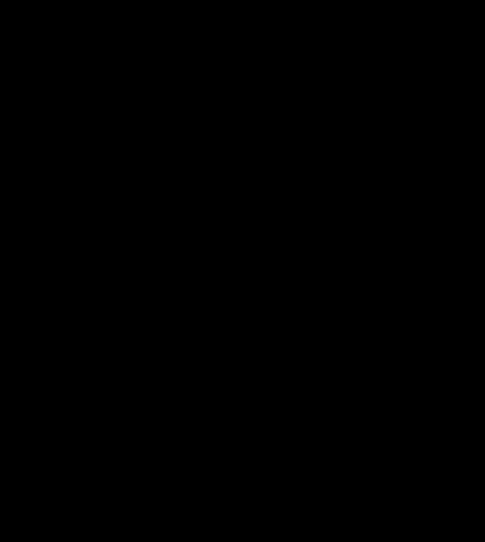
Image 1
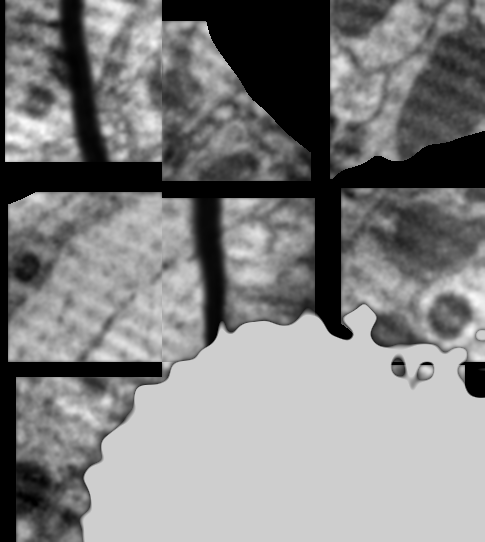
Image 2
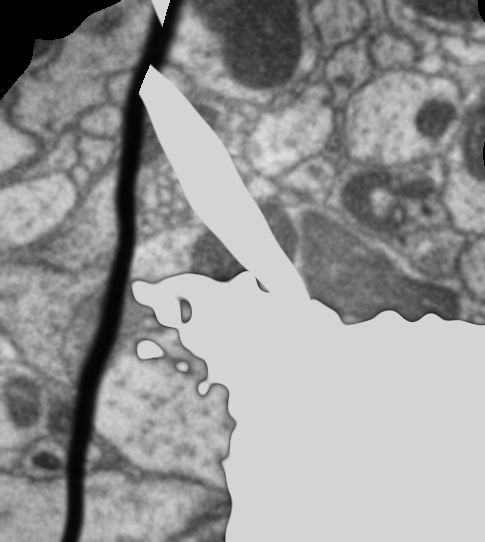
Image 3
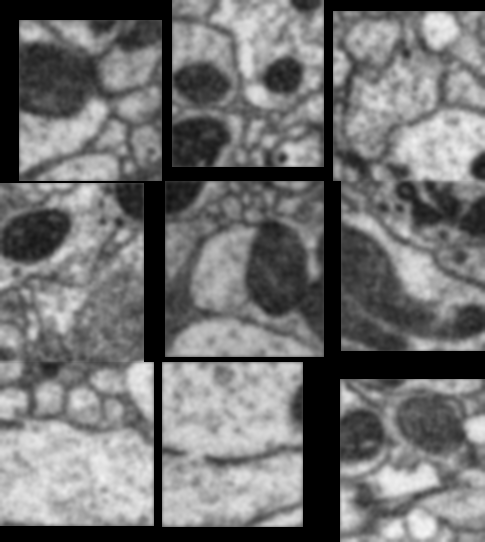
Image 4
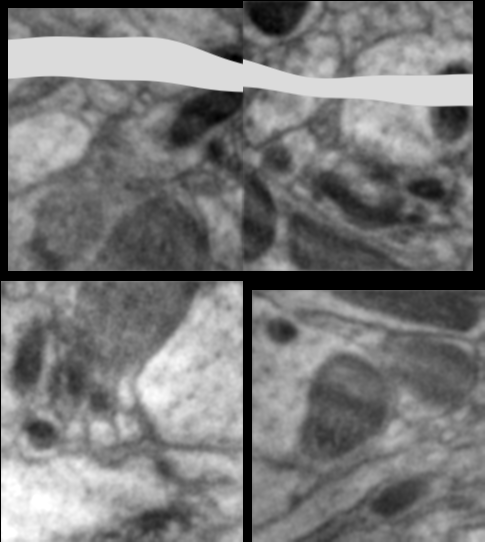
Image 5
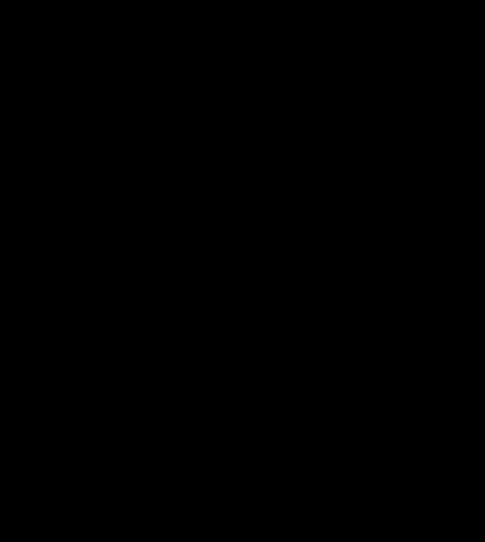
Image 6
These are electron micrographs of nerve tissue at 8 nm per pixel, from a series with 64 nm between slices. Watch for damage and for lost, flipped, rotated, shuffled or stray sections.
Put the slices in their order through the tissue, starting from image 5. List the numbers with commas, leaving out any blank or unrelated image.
5, 3, 4, 2

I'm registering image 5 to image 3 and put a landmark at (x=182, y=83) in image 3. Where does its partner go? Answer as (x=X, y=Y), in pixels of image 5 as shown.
(x=236, y=31)

